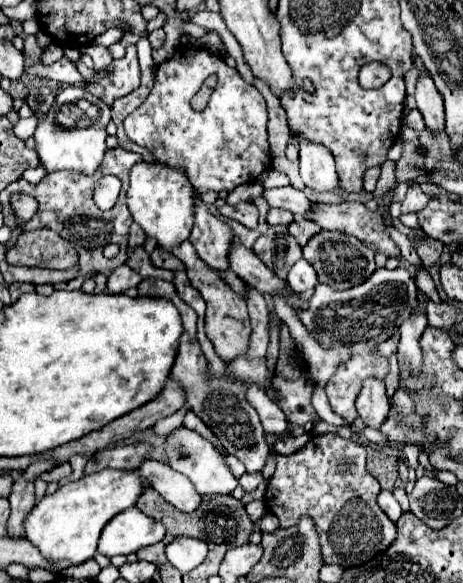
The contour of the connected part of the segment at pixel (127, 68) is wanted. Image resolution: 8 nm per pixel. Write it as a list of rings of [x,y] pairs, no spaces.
[[[126,47],[126,57],[114,59],[108,69],[96,73],[86,85],[86,91],[102,99],[106,105],[132,93],[140,87],[140,67],[136,59],[136,47]]]

